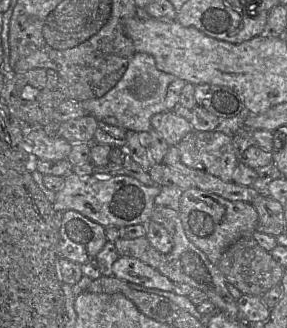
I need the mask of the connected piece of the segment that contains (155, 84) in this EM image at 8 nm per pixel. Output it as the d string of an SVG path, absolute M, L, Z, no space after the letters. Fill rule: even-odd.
M136 52L120 81L100 98L82 101L88 115L98 120L115 117L120 127L127 131L150 132L151 119L154 115L167 111L165 100L168 86L177 79L173 74L160 71L154 58L143 52Z

